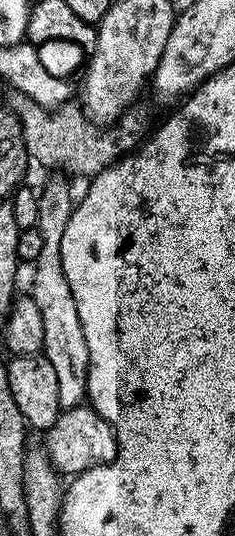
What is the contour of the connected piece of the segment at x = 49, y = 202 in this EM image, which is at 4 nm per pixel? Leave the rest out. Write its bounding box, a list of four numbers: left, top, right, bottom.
[29,176,89,410]

